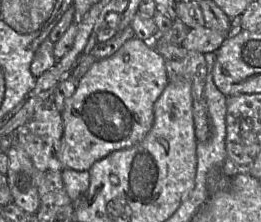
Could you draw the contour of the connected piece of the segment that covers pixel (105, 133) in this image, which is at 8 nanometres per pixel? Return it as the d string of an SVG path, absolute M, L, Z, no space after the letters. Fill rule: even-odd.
M139 38L126 41L112 56L95 61L79 80L74 94L66 100L62 112L63 137L60 161L64 169L86 171L111 152L126 149L139 143L150 131L154 122L154 104L169 83L165 61L150 42Z

